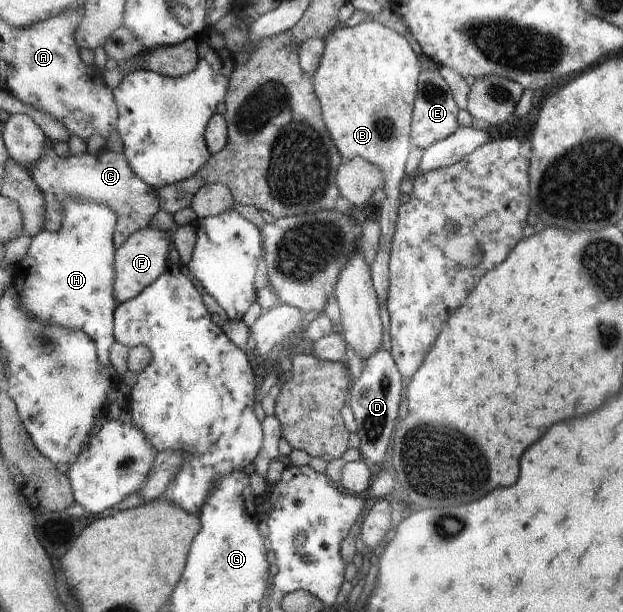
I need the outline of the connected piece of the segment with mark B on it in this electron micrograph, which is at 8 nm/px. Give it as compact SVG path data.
M376 20L362 22L356 27L339 26L325 39L326 47L320 67L312 76L314 92L321 103L326 128L344 161L357 157L376 164L384 172L382 189L386 197L376 214L381 227L380 252L372 264L374 289L381 303L384 326L383 345L392 350L391 318L388 314L390 290L390 246L396 234L400 208L400 184L407 179L406 162L412 144L413 116L417 102L421 65L410 42Z

